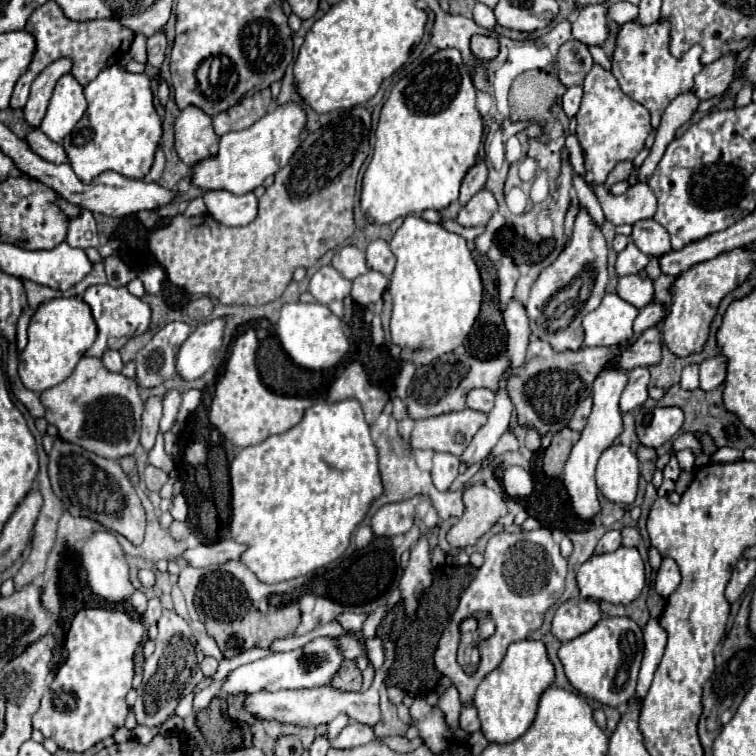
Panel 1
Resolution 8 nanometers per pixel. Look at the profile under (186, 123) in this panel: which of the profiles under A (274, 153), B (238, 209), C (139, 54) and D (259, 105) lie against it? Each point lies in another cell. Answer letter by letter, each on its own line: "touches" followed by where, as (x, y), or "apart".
A: touches (211, 155)
B: apart
C: apart
D: touches (213, 127)

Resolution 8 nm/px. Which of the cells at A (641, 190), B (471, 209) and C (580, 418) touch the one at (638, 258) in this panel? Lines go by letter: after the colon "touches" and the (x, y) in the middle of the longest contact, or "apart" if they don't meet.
A: apart
B: apart
C: apart

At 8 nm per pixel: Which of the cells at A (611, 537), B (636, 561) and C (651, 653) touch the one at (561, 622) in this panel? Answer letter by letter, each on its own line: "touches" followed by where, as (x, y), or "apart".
A: apart
B: touches (589, 598)
C: apart

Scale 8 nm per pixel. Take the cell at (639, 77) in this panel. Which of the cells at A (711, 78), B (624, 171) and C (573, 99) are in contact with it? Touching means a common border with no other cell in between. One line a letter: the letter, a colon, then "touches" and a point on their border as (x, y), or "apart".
A: touches (695, 75)
B: apart
C: apart

